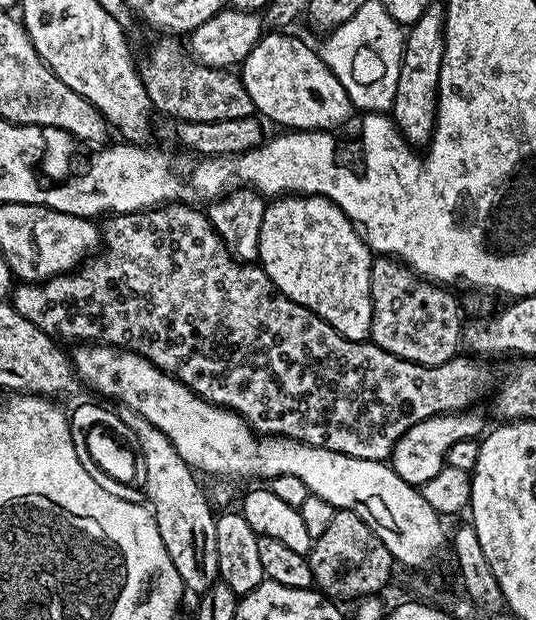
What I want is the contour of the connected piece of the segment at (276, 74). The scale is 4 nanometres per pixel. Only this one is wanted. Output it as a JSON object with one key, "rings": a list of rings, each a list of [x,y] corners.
{"rings":[[[291,33],[267,34],[253,45],[241,64],[241,78],[252,108],[260,111],[264,120],[280,123],[283,129],[330,132],[335,129],[331,127],[341,126],[353,114],[351,98],[345,93],[345,85],[325,65],[322,54],[305,40],[287,35]]]}

